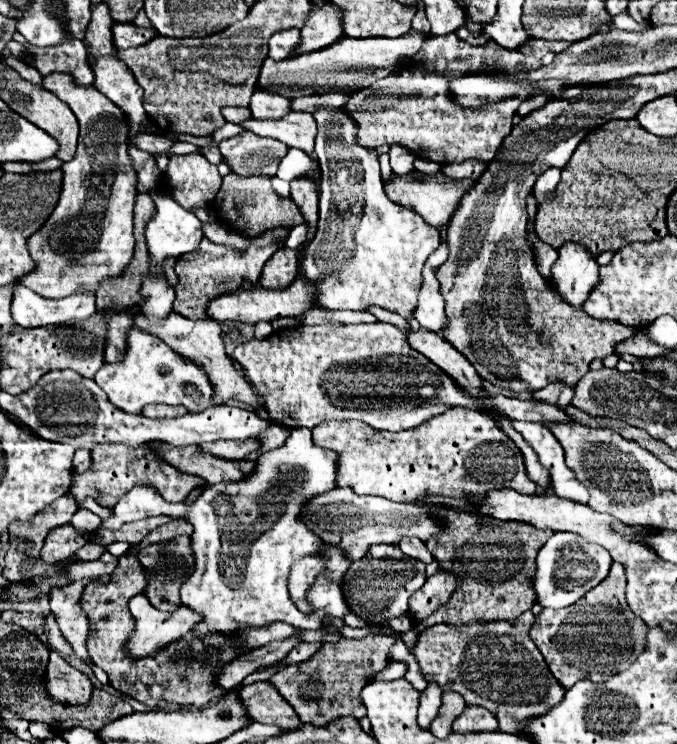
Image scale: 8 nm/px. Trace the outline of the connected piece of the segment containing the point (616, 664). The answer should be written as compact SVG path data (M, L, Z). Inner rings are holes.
M614 562L604 584L592 588L588 596L582 596L576 604L562 610L542 608L536 616L530 628L530 638L562 688L568 690L582 678L602 682L604 678L626 670L646 648L648 626L628 608L624 588L624 568Z

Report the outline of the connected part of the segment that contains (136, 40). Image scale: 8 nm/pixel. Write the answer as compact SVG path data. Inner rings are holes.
M114 24L112 26L112 40L114 46L118 50L126 50L126 48L136 48L140 44L146 44L148 40L152 40L156 34L156 30L146 30L146 28L138 28L136 24Z

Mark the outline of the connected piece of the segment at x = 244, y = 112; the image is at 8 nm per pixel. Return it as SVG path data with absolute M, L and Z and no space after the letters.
M224 108L222 114L224 114L226 122L234 122L234 124L240 124L240 122L244 122L244 120L250 118L248 108Z

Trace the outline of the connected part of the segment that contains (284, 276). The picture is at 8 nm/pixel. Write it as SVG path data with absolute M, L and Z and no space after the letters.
M280 248L264 264L260 286L268 290L284 290L296 280L296 276L298 276L298 254L290 248Z

